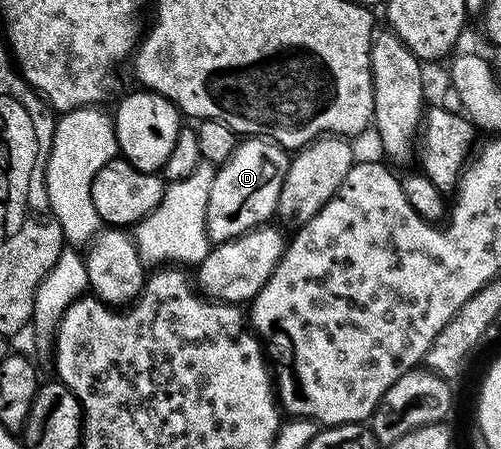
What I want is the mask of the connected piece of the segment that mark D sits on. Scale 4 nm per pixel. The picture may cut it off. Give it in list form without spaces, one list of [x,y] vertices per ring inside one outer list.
[[[247,136],[239,140],[236,151],[232,151],[232,159],[217,166],[212,179],[212,192],[208,195],[208,211],[206,212],[206,230],[211,242],[231,241],[240,235],[249,233],[251,229],[259,228],[275,216],[280,199],[280,187],[286,178],[286,169],[290,165],[291,154],[281,145],[268,137]]]

